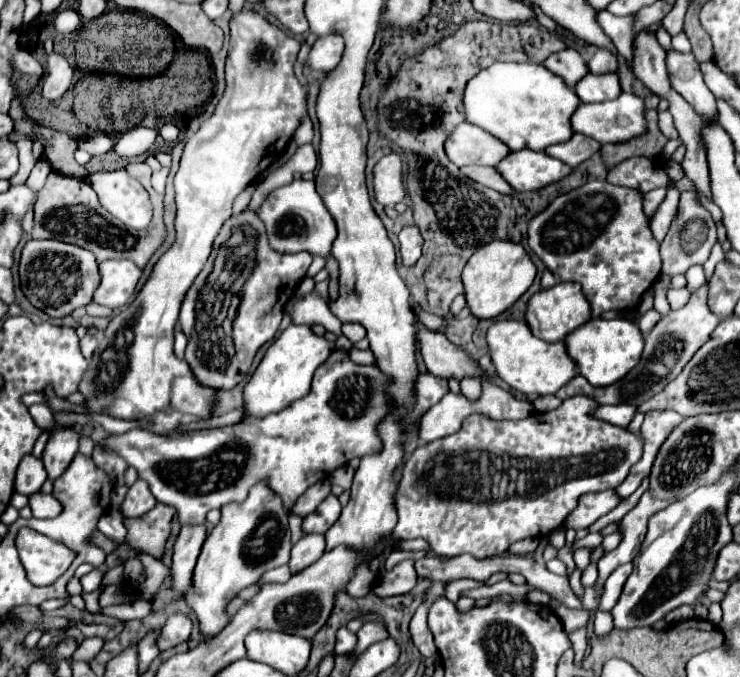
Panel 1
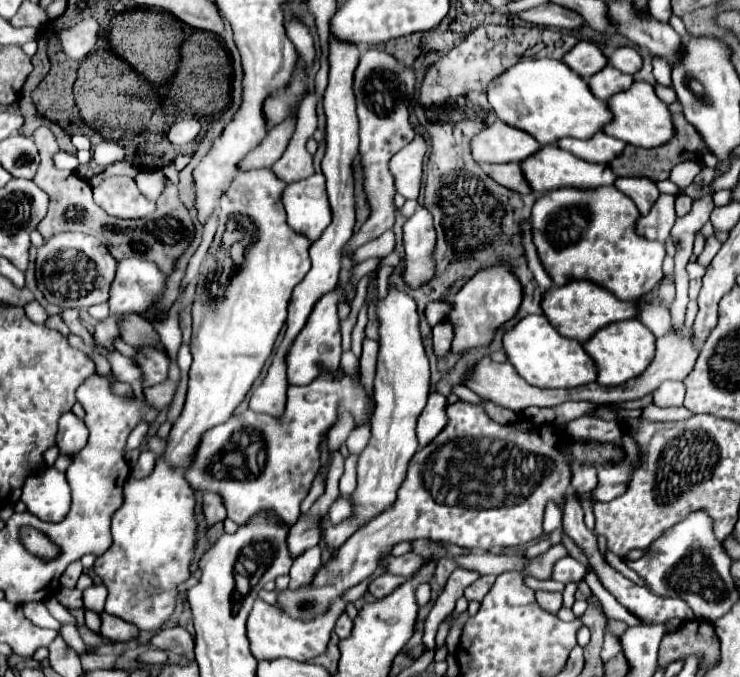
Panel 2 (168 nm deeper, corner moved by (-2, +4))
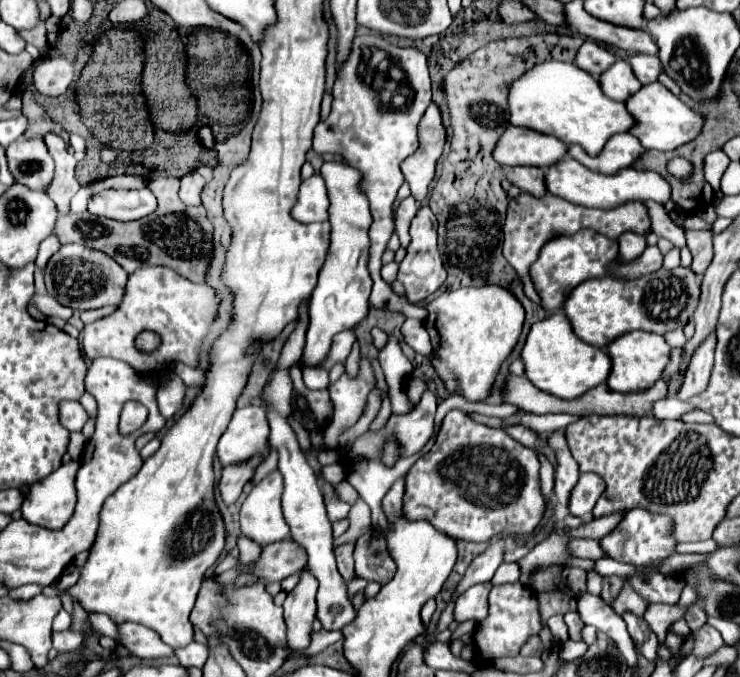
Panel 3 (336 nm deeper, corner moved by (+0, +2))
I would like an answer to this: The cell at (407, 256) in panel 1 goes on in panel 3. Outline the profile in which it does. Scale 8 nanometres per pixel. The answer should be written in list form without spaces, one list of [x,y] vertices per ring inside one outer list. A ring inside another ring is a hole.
[[[422,205],[418,209],[418,213],[412,219],[412,225],[410,225],[410,245],[408,245],[408,253],[406,253],[404,261],[400,263],[398,281],[404,285],[406,297],[412,303],[418,303],[418,301],[426,299],[436,289],[440,289],[444,285],[444,281],[446,281],[446,269],[442,265],[442,257],[440,257],[438,247],[436,247],[436,227],[434,227],[432,217],[434,217],[434,213],[430,211],[430,207]]]

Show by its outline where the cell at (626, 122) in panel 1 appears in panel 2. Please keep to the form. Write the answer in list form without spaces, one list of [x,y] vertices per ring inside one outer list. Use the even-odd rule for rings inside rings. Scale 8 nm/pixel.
[[[632,83],[630,89],[610,97],[608,109],[612,111],[612,121],[602,131],[608,133],[610,137],[616,137],[616,139],[626,141],[630,145],[656,147],[656,145],[670,141],[670,137],[674,133],[668,105],[656,97],[652,85],[648,85],[648,83]]]

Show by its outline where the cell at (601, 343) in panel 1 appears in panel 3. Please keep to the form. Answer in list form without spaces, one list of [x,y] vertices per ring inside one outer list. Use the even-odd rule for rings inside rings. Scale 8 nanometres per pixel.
[[[646,331],[626,333],[612,341],[606,349],[612,357],[612,373],[608,377],[608,387],[618,393],[636,393],[650,389],[658,379],[662,379],[664,367],[668,367],[668,355],[672,351],[672,347],[662,335]]]

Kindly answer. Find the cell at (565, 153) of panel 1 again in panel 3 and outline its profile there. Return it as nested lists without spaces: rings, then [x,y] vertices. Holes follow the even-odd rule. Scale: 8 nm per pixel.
[[[622,133],[622,135],[614,135],[606,147],[602,149],[600,155],[590,157],[580,145],[570,145],[568,155],[576,161],[580,161],[582,165],[586,165],[592,171],[604,173],[604,175],[614,175],[620,169],[632,167],[632,163],[636,163],[636,159],[644,153],[644,147],[640,145],[640,141],[630,135],[630,133]]]

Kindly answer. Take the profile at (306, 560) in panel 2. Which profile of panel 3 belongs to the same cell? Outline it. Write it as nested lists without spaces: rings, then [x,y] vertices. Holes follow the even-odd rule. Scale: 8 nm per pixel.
[[[308,571],[300,573],[300,583],[292,589],[284,601],[284,619],[286,619],[286,639],[288,649],[292,651],[288,659],[300,659],[308,649],[312,637],[312,623],[316,619],[316,589],[318,583]]]

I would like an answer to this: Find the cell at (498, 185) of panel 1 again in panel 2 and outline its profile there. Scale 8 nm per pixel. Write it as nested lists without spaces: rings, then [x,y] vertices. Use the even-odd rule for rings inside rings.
[[[482,163],[482,171],[506,189],[512,189],[516,193],[530,193],[530,187],[528,187],[518,163],[504,163],[504,165]]]

